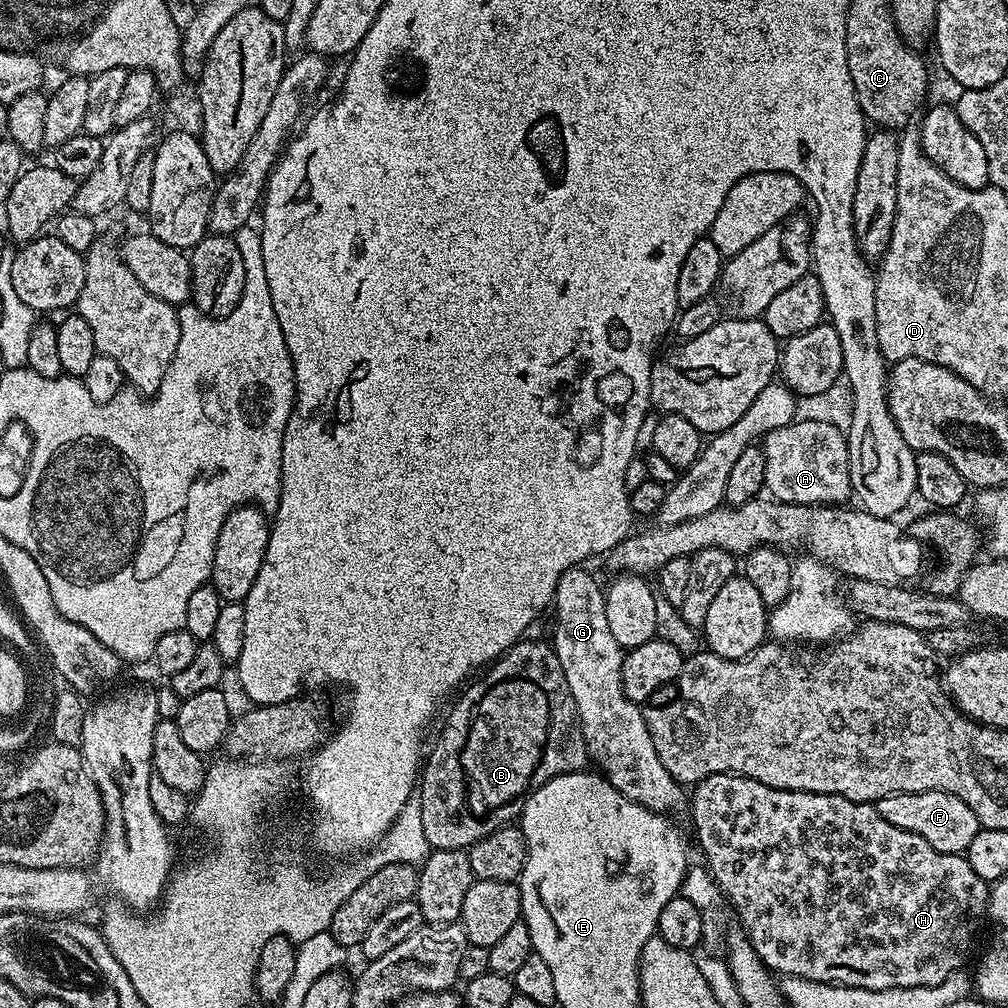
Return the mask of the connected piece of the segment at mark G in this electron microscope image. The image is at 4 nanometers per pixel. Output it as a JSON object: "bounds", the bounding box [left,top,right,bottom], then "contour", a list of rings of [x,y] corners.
{"bounds":[550,566,685,814],"contour":[[[577,566],[575,568],[571,568],[570,570],[566,570],[558,582],[558,586],[556,587],[556,599],[554,601],[554,612],[556,608],[556,633],[550,637],[550,643],[552,647],[556,649],[556,653],[558,654],[558,662],[566,674],[566,686],[574,698],[574,706],[576,707],[576,713],[580,719],[582,734],[584,735],[584,741],[588,747],[588,755],[591,763],[593,765],[597,764],[595,767],[599,769],[602,775],[614,786],[614,790],[618,790],[626,798],[630,798],[634,802],[638,802],[650,810],[654,810],[655,812],[663,812],[665,814],[672,814],[672,811],[674,811],[675,808],[680,808],[683,806],[683,804],[685,807],[685,789],[682,787],[680,781],[673,778],[673,776],[670,774],[670,770],[666,770],[666,766],[662,766],[662,758],[658,758],[658,750],[654,750],[654,738],[650,738],[650,730],[644,721],[644,714],[641,705],[636,704],[633,700],[624,696],[624,687],[622,686],[622,666],[624,665],[626,652],[625,649],[618,646],[618,642],[614,642],[614,634],[610,634],[610,622],[606,622],[606,606],[604,605],[605,589],[602,587],[602,584],[600,588],[599,582],[596,581],[586,569],[587,567]]]}

